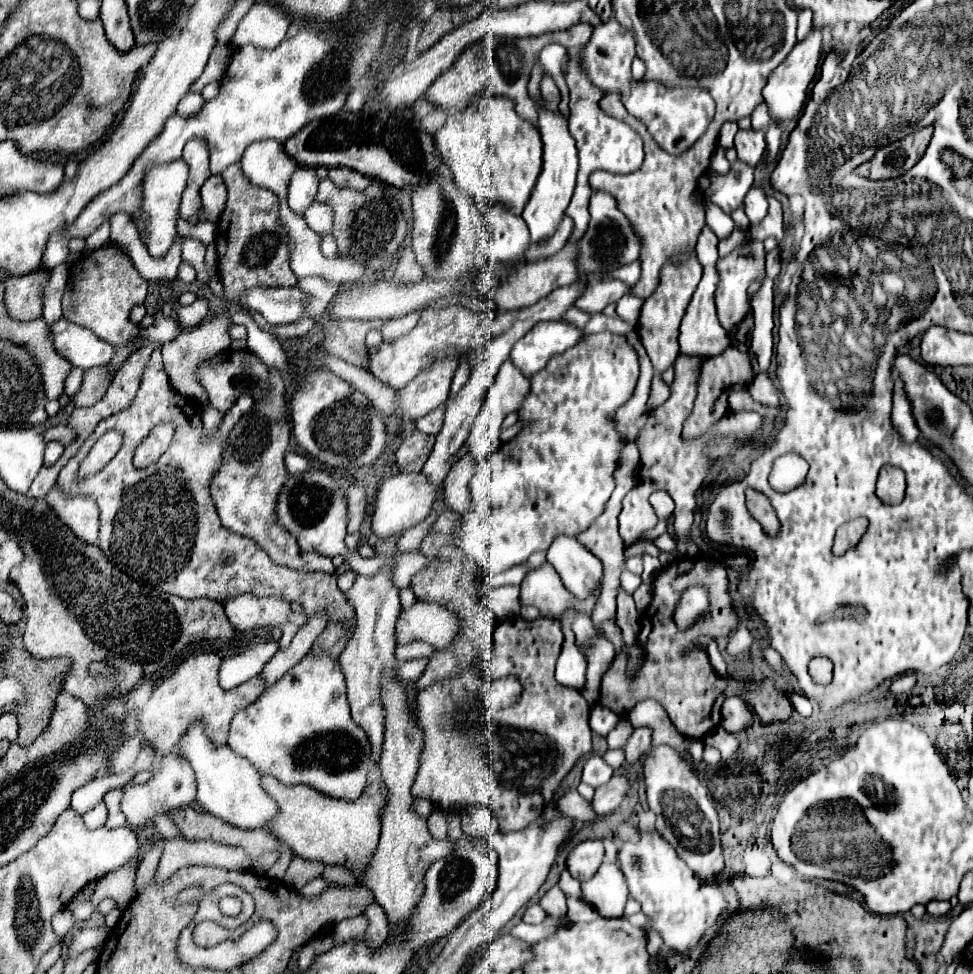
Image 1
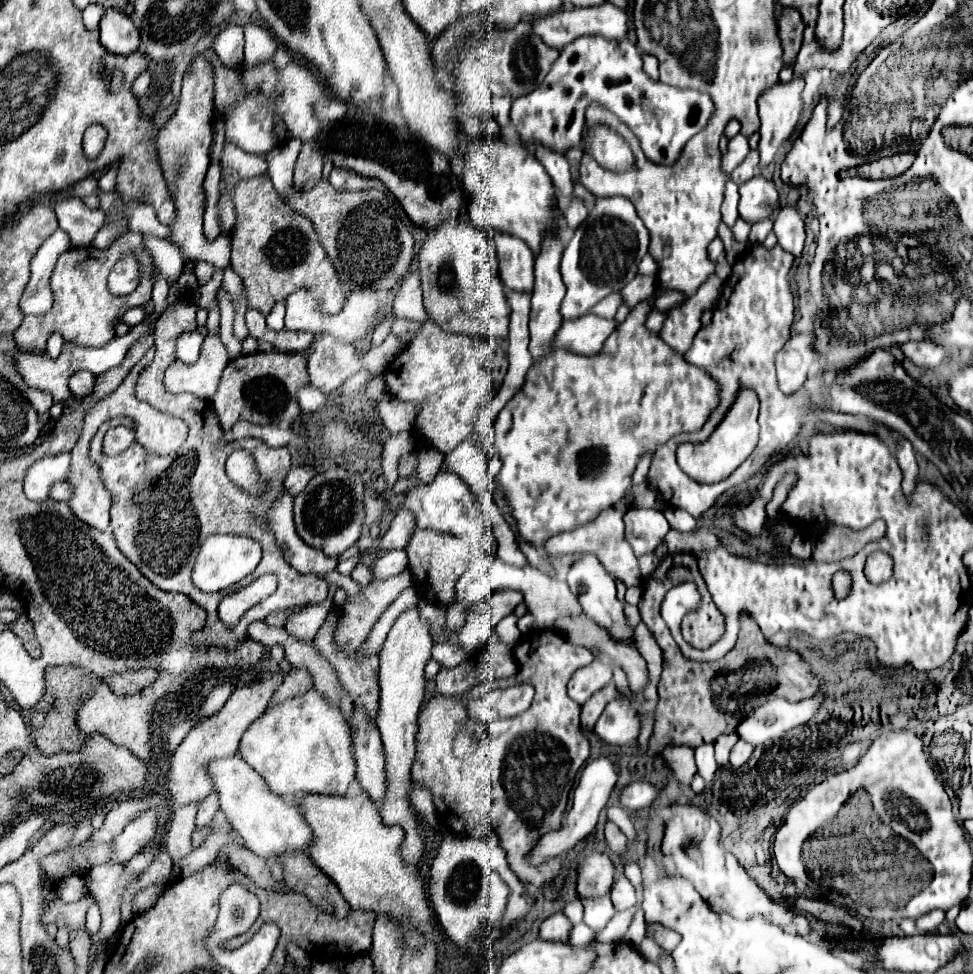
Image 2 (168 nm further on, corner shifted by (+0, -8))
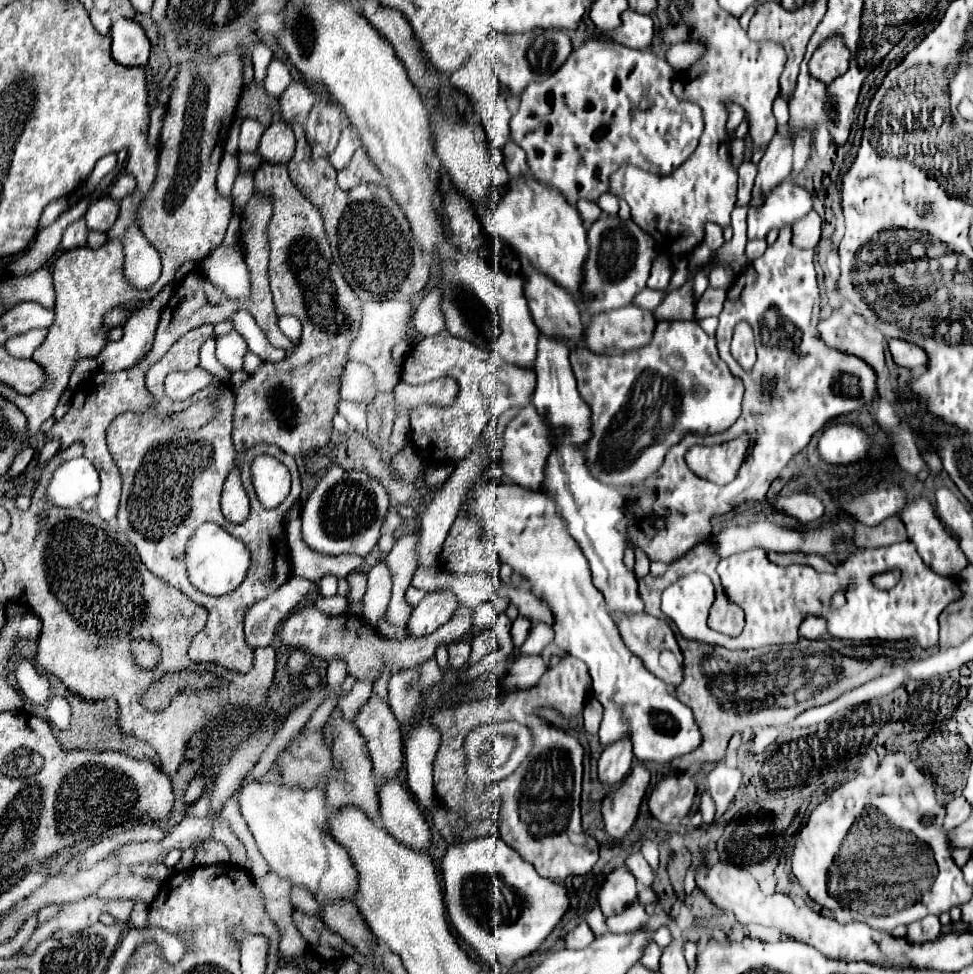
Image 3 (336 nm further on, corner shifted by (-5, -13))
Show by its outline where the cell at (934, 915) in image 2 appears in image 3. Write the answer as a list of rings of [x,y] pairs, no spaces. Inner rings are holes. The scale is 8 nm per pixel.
[[[927,915],[921,921],[915,921],[907,927],[907,939],[913,943],[921,943],[921,941],[931,941],[933,937],[937,937],[941,931],[941,923],[937,915]]]

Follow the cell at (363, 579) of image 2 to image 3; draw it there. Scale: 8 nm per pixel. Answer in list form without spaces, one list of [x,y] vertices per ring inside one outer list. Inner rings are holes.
[[[353,571],[353,573],[347,575],[347,581],[349,581],[349,587],[351,587],[349,603],[361,601],[363,593],[365,593],[365,587],[367,587],[367,575],[361,573],[361,571]]]

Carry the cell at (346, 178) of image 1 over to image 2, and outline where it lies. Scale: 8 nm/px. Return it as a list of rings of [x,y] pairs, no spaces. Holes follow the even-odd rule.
[[[332,168],[330,184],[336,190],[370,190],[370,188],[378,188],[380,180],[364,178],[364,176],[356,174],[352,170],[346,170],[346,168]]]

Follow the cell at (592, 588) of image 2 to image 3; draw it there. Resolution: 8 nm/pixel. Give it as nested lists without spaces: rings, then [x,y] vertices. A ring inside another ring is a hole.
[[[611,611],[611,619],[617,625],[617,631],[623,643],[627,645],[627,649],[635,653],[655,677],[663,679],[671,687],[677,687],[683,681],[683,657],[677,647],[677,639],[665,621],[655,619],[647,613],[633,615],[633,613],[621,613],[621,611],[615,611],[615,613]]]

